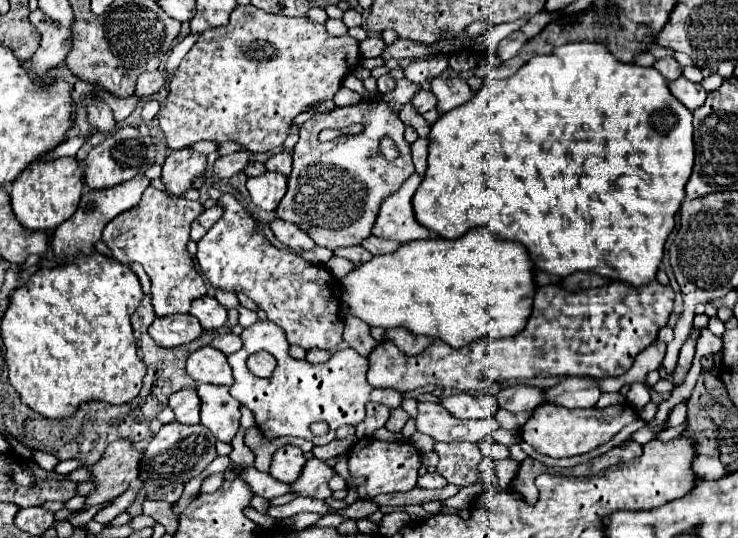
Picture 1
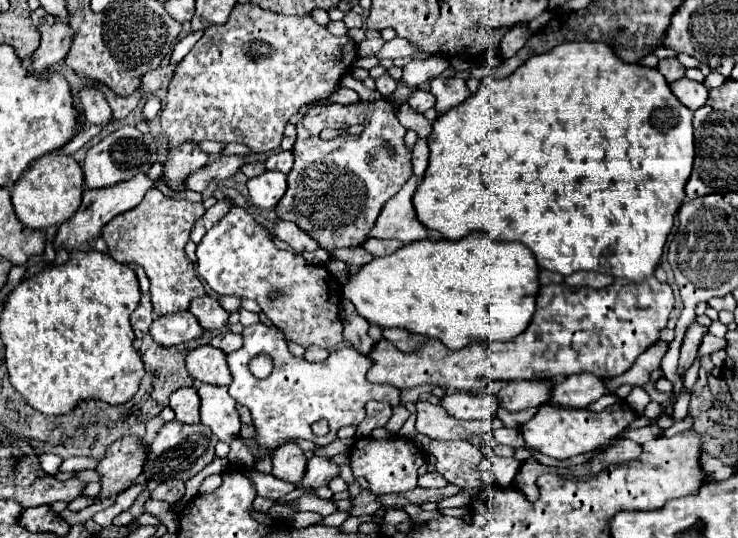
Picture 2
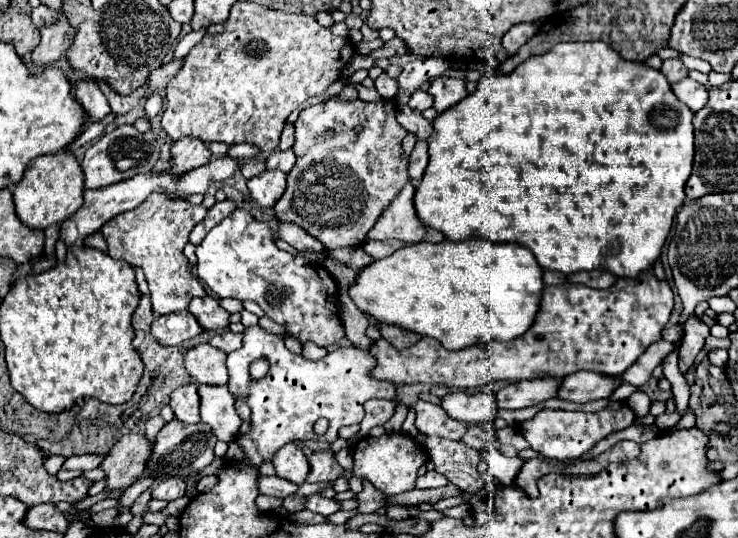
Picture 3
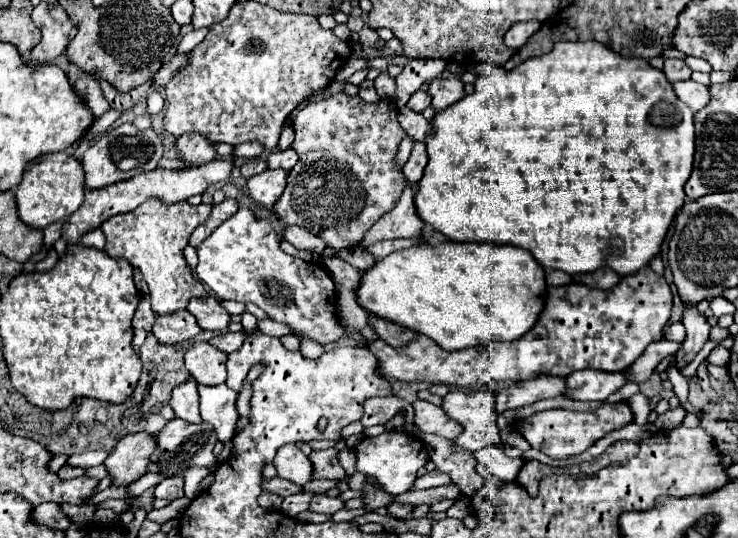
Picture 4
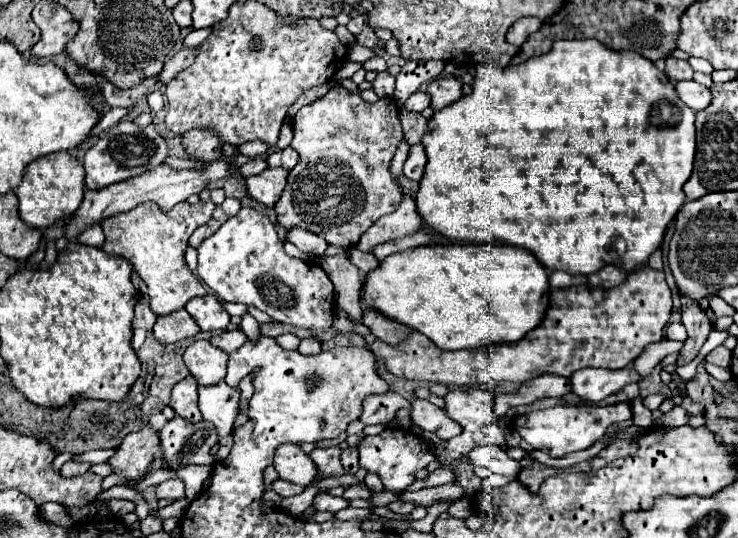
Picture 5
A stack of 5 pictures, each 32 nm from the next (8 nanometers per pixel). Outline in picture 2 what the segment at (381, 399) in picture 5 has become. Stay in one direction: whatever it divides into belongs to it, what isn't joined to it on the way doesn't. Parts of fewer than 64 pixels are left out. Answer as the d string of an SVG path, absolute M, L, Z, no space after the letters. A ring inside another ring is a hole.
M370 400L366 404L366 418L364 422L360 422L358 426L358 432L356 432L356 438L366 438L370 436L370 432L374 428L380 428L384 426L392 416L392 406L388 406L386 402L376 402L376 400Z

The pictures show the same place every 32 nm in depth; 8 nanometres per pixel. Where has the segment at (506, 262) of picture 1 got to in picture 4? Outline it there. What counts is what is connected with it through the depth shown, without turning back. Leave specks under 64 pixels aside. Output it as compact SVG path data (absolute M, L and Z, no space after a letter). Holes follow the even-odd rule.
M444 242L438 246L418 244L386 256L364 272L358 288L358 304L378 318L406 326L432 338L444 350L462 350L482 344L508 342L524 336L540 318L546 302L546 272L538 260L519 246L492 242Z

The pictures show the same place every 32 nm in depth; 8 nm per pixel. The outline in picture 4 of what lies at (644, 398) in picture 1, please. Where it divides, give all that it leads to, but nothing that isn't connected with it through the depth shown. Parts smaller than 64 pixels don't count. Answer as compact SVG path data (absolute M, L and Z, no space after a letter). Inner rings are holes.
M638 393L628 400L628 405L633 412L633 420L635 423L638 425L646 425L651 412L648 398L642 393Z

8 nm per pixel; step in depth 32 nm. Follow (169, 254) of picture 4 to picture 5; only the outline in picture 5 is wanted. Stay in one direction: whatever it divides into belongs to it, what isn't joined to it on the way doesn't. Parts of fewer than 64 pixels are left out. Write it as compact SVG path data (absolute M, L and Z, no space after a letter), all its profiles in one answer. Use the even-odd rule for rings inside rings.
M200 200L198 204L180 202L170 212L162 212L158 210L156 204L146 202L146 204L138 204L130 212L114 214L100 222L106 236L106 242L102 248L108 254L124 256L126 260L130 260L134 272L148 286L150 306L156 316L164 316L178 308L184 308L190 298L206 294L206 288L202 286L202 282L188 270L184 252L188 248L190 234L212 218L214 208L216 204L212 200L208 202Z

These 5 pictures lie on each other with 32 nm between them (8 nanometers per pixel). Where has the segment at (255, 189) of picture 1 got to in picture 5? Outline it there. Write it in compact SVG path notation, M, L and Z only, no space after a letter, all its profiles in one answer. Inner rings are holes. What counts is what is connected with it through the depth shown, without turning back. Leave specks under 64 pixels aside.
M282 166L280 168L266 168L264 172L246 178L248 194L256 202L272 208L278 202L282 190L286 186L286 176L288 176L288 170L284 170Z

